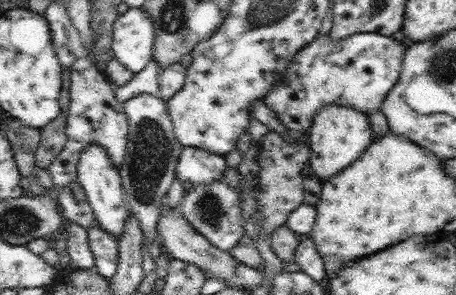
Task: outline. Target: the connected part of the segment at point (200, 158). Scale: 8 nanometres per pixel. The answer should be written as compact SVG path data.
M184 146L176 166L176 177L181 180L186 193L193 185L224 178L227 167L225 155L199 147Z

